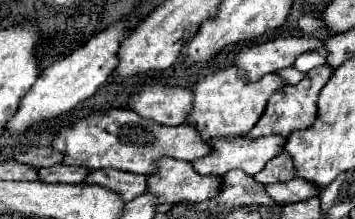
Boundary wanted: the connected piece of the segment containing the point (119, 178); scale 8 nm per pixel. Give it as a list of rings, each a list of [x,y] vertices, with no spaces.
[[[98,169],[92,171],[86,183],[96,183],[100,187],[108,187],[124,197],[124,201],[132,201],[138,195],[148,191],[148,175],[134,175],[128,171],[116,171],[116,169]]]

